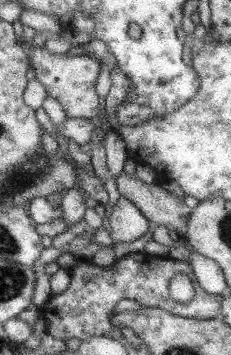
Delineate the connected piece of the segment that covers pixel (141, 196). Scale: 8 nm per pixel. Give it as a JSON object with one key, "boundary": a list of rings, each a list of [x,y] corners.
{"boundary":[[[121,172],[115,179],[120,196],[134,203],[147,218],[150,226],[167,226],[182,237],[187,230],[190,208],[178,198],[157,185],[146,185]]]}

